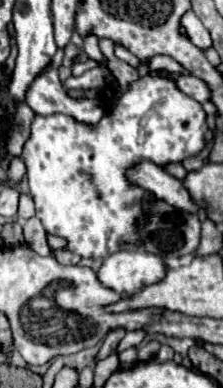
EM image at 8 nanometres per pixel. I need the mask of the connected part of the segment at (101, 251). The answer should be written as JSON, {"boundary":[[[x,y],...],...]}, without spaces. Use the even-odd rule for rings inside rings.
{"boundary":[[[149,73],[129,83],[127,91],[121,93],[117,103],[113,107],[107,107],[101,123],[93,127],[77,123],[71,115],[35,115],[21,159],[25,161],[29,193],[35,201],[37,217],[41,219],[45,231],[63,237],[67,241],[67,251],[87,259],[103,259],[119,251],[121,245],[135,245],[141,239],[139,229],[147,223],[141,201],[155,197],[149,195],[149,191],[145,191],[143,187],[131,183],[127,171],[141,161],[151,161],[159,167],[165,167],[167,163],[181,163],[183,159],[197,155],[207,145],[207,129],[207,115],[201,103],[197,103],[183,91],[177,91],[175,79],[163,73]]]}

